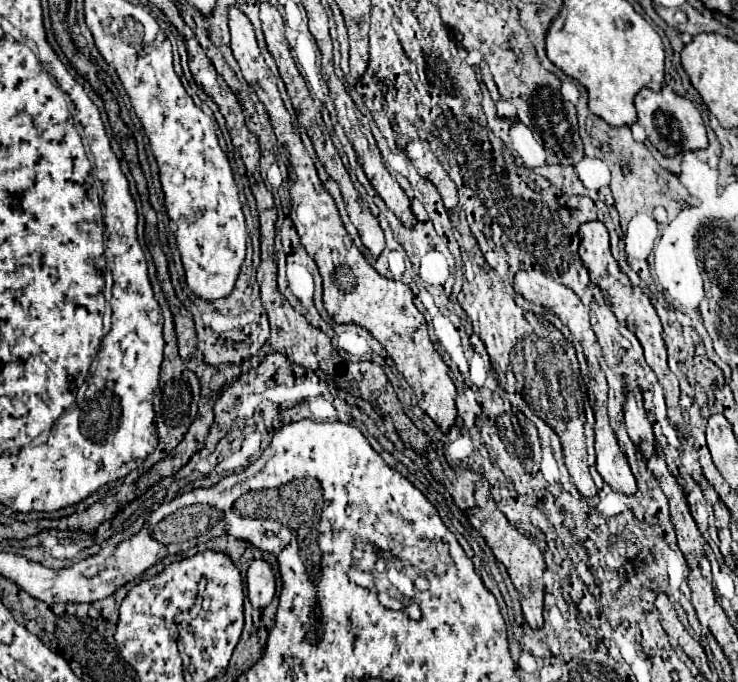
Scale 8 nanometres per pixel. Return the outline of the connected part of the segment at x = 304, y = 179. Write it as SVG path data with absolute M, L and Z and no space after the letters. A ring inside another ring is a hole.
M232 5L228 7L228 25L230 25L230 35L232 35L230 45L242 69L242 75L248 81L248 85L256 91L258 99L262 101L262 105L266 107L270 115L270 123L276 133L280 153L288 155L286 159L288 159L288 171L290 171L290 195L292 195L290 217L300 235L300 243L304 245L304 249L316 261L320 269L320 275L324 281L324 307L328 315L336 323L354 323L354 325L368 329L386 349L386 353L394 359L398 371L404 375L408 385L414 389L420 409L426 415L430 415L440 425L440 429L446 433L456 419L456 407L454 407L456 389L454 389L454 381L450 377L448 365L444 363L444 359L434 349L428 337L428 325L426 325L424 315L412 303L410 287L404 285L402 281L382 277L364 259L358 247L352 243L348 231L344 229L340 221L332 195L326 191L326 187L318 179L312 157L308 155L298 131L292 125L292 117L282 103L280 91L276 87L276 79L272 77L272 71L264 63L264 57L258 49L250 19L236 5Z

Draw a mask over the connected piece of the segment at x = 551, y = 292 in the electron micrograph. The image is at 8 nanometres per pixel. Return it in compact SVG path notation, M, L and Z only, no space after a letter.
M536 269L518 271L518 273L514 275L514 289L516 289L516 293L520 293L524 299L552 309L552 311L562 319L562 323L572 331L572 335L574 335L576 339L580 339L582 349L584 349L584 355L586 355L586 361L588 361L588 367L600 367L598 361L602 359L602 351L600 351L600 345L598 345L596 335L594 335L594 331L592 331L590 308L580 301L580 297L576 297L576 293L572 293L572 289L568 289L566 285L560 285L560 283L552 281L550 277L546 277L544 273L540 273L540 271L536 271Z

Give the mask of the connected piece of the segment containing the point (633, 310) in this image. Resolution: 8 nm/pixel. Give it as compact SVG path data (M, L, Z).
M590 221L590 223L582 223L578 229L580 235L580 259L586 265L588 273L590 273L590 281L596 283L600 289L604 289L612 301L612 311L616 315L616 319L620 323L626 323L628 329L638 337L640 345L646 355L646 363L652 367L652 371L656 373L658 383L664 387L664 395L666 395L666 405L668 405L668 415L682 415L680 405L678 405L678 397L680 397L679 380L670 370L666 363L666 345L662 339L662 325L660 319L656 315L654 305L650 303L650 299L642 293L640 287L634 289L634 285L630 283L628 275L620 269L618 261L612 257L610 253L610 241L608 241L608 231L604 227L604 223L600 221Z

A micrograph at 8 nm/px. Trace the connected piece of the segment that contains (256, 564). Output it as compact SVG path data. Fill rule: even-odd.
M256 559L248 567L246 575L248 583L248 599L254 607L266 607L274 599L274 587L276 587L276 575L268 561Z

